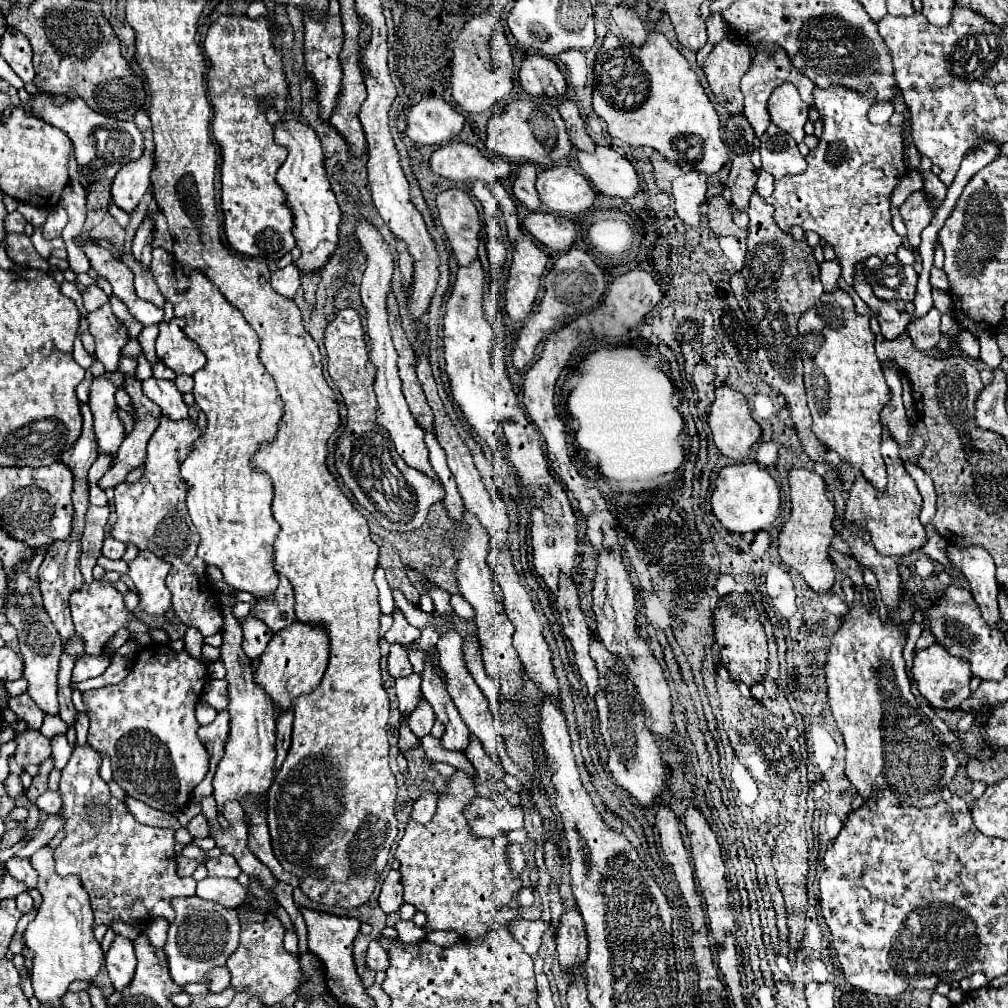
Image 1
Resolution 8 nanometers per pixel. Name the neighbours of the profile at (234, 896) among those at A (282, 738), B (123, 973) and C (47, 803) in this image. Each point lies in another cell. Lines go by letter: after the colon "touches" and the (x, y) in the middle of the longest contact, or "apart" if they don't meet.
A: apart
B: apart
C: apart

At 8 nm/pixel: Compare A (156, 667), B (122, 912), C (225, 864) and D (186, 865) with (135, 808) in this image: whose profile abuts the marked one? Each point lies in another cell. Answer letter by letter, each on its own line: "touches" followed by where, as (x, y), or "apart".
A: touches (152, 806)
B: touches (142, 822)
C: apart
D: apart

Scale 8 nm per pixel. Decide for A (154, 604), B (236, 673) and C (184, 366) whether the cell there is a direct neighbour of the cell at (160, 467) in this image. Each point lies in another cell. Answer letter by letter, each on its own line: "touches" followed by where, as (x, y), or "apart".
A: touches (166, 576)
B: touches (222, 615)
C: apart

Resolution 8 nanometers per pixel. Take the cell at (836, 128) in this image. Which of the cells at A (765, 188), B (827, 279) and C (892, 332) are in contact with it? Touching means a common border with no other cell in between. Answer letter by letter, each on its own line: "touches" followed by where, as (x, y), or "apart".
A: touches (773, 189)
B: touches (840, 264)
C: touches (854, 274)

